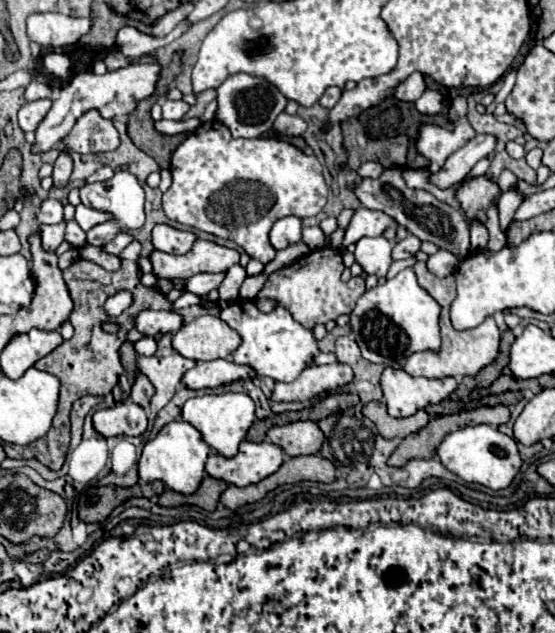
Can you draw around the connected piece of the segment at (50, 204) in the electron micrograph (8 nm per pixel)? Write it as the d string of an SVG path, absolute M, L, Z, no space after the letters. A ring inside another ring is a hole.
M46 199L40 207L40 213L38 213L38 221L40 224L56 224L64 221L63 205L60 205L60 201L56 199Z

